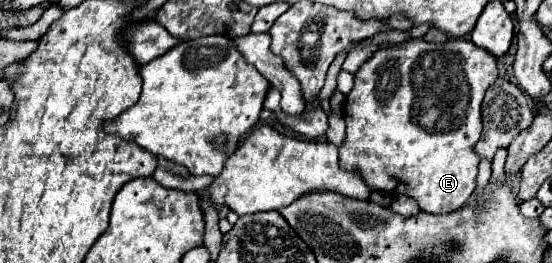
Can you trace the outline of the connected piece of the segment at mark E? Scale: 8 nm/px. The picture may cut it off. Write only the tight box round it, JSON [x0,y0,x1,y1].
[338,38,496,214]

